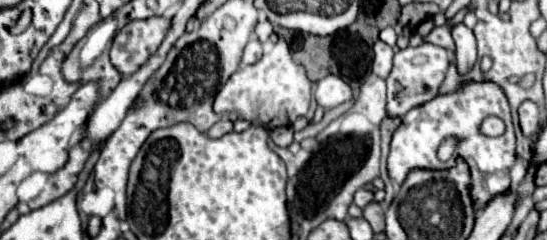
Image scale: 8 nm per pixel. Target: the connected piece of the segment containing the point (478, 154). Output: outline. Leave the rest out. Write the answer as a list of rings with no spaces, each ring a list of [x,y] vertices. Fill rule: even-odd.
[[[471,82],[471,84],[463,86],[459,92],[437,96],[429,104],[423,104],[421,108],[415,108],[413,112],[409,112],[393,134],[387,168],[389,168],[389,176],[397,184],[401,184],[401,180],[405,180],[405,176],[413,168],[449,168],[455,164],[457,158],[463,158],[471,168],[475,210],[479,210],[493,196],[497,196],[509,188],[509,184],[511,184],[509,170],[517,162],[515,132],[513,132],[513,124],[511,124],[507,98],[505,98],[503,90],[497,88],[497,84]],[[487,116],[499,116],[505,122],[503,136],[491,138],[491,136],[483,136],[479,132],[481,122]],[[449,136],[457,136],[459,142],[455,146],[455,154],[447,162],[441,162],[437,158],[437,148]]]

